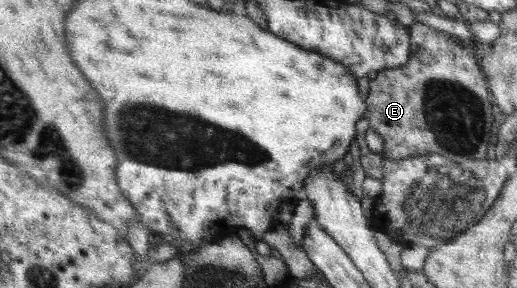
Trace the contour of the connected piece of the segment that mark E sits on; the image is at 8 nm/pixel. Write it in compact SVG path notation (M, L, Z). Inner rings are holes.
M416 22L416 25L412 25L412 27L408 30L410 36L409 40L411 52L407 62L404 65L400 65L400 67L388 68L377 72L375 79L369 83L368 96L365 98L367 102L368 115L366 115L366 119L360 120L356 127L356 140L360 146L360 161L362 161L362 167L364 171L366 171L366 175L368 175L368 177L374 177L374 179L378 180L382 180L382 162L384 162L384 160L401 161L404 159L424 156L428 154L439 154L444 158L451 156L457 160L462 160L464 158L476 161L485 160L487 149L492 136L492 103L490 103L490 99L488 99L489 91L487 88L487 83L485 82L485 74L478 64L478 52L470 46L464 45L457 36L440 31L439 29L434 29L433 27L428 27L422 22ZM368 129L372 129L372 131L378 134L384 142L384 149L382 149L382 153L380 153L380 155L372 153L372 151L370 151L367 147L366 131L368 131Z

